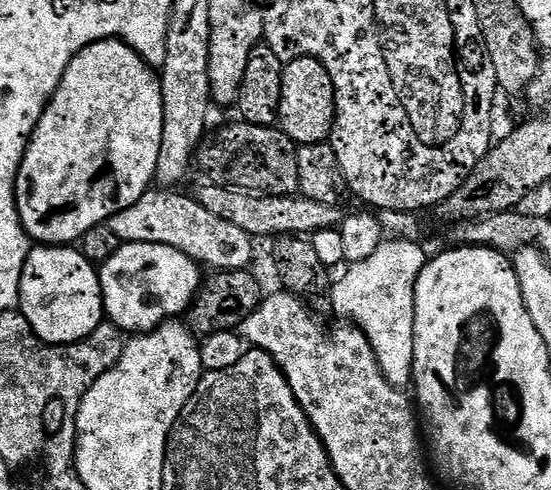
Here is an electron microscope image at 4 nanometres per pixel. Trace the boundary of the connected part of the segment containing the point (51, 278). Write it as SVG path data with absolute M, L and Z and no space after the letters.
M72 245L33 246L22 269L18 310L46 344L77 343L90 337L106 319L97 264Z

